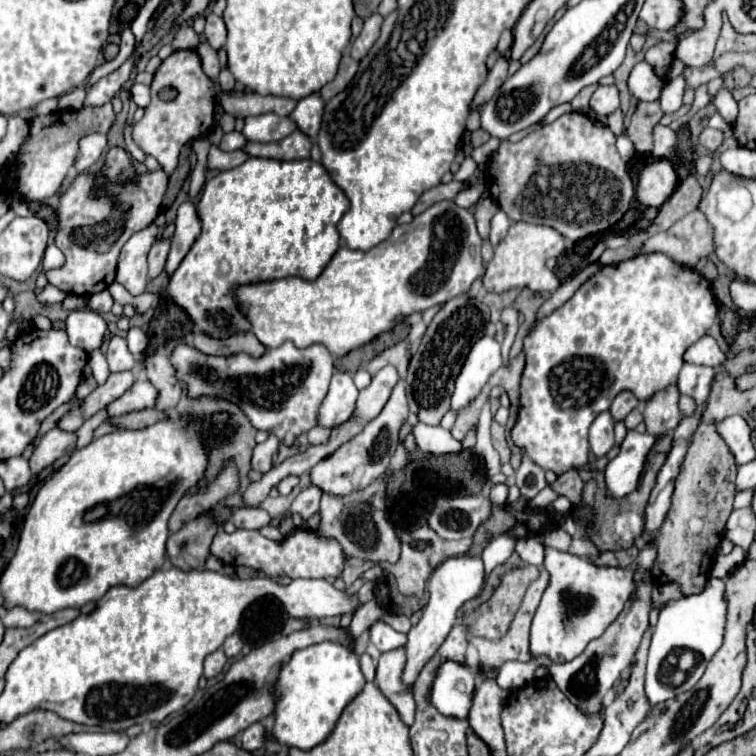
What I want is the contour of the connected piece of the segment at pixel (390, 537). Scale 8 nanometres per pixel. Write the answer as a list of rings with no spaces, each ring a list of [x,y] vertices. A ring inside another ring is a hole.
[[[380,478],[362,492],[352,492],[344,498],[334,498],[324,494],[320,502],[320,526],[316,532],[326,538],[336,538],[342,550],[350,558],[394,564],[400,558],[400,540],[394,532],[394,526],[386,518],[386,482]]]

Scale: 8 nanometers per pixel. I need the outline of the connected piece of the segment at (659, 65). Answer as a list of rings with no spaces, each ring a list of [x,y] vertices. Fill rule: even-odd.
[[[658,42],[650,50],[646,50],[644,60],[654,68],[656,76],[664,76],[674,60],[674,50],[676,50],[676,42]]]

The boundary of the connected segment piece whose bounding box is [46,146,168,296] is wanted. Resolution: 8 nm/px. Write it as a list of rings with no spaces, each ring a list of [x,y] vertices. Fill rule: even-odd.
[[[112,146],[108,150],[100,170],[90,174],[78,174],[70,188],[62,194],[60,206],[56,208],[60,228],[56,232],[54,244],[62,250],[66,262],[62,268],[46,272],[48,282],[66,294],[78,296],[90,296],[108,288],[114,282],[118,254],[124,242],[138,230],[152,224],[154,218],[160,214],[166,184],[168,174],[164,174],[162,168],[154,172],[144,172],[138,178],[128,152],[118,146]],[[98,176],[104,176],[108,180],[102,186],[106,192],[104,196],[92,196]]]

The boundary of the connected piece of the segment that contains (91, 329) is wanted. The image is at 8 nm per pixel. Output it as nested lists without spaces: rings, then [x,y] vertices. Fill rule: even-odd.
[[[88,308],[74,310],[66,318],[66,334],[72,346],[82,348],[84,352],[92,352],[102,346],[102,336],[106,332],[106,320],[102,314],[92,312]]]

